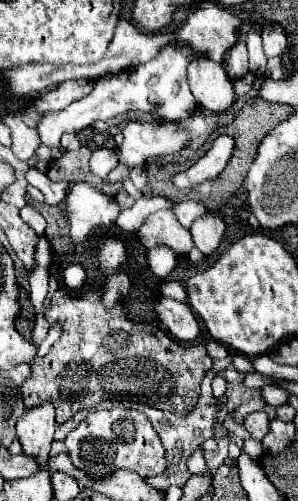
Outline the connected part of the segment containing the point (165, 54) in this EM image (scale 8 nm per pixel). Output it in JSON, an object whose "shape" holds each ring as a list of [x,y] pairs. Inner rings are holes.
{"shape":[[[168,45],[158,55],[158,59],[154,59],[146,65],[140,65],[138,69],[130,69],[126,73],[106,75],[106,77],[98,79],[94,85],[94,91],[90,95],[74,101],[72,105],[68,105],[68,109],[44,115],[44,119],[38,123],[40,141],[50,149],[60,149],[62,133],[78,133],[80,129],[86,129],[88,125],[92,125],[96,119],[108,121],[130,109],[154,111],[154,113],[162,115],[166,121],[174,121],[174,123],[188,119],[194,113],[194,109],[198,107],[198,103],[194,101],[194,95],[188,89],[186,65],[196,57],[200,57],[200,55],[196,55],[194,51],[190,51],[184,45]]]}

